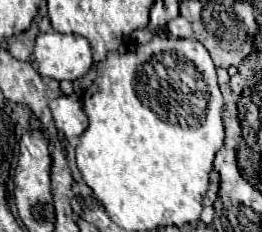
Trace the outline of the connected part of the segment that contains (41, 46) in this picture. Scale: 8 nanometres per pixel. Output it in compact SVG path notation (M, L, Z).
M56 31L36 37L34 57L38 71L52 79L76 81L92 67L92 49L82 35L62 35Z

